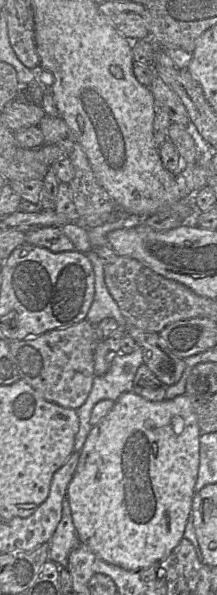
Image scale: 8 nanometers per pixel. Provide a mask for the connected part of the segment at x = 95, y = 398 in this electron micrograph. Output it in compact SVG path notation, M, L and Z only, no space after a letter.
M137 346L130 354L114 354L107 373L94 377L88 398L81 407L76 409L79 430L75 437L75 452L81 452L92 428L90 416L95 404L104 399L116 402L123 393L133 391L135 374L143 363L142 349Z

